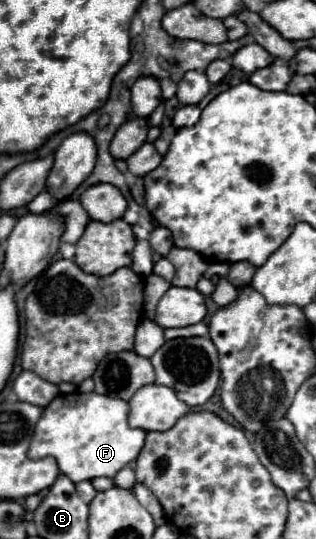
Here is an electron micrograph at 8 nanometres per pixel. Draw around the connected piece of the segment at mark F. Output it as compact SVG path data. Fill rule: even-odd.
M66 393L56 395L42 411L34 427L28 449L30 459L54 457L60 471L74 483L92 481L96 477L114 477L122 467L132 463L142 445L146 431L128 425L128 403L98 393Z

